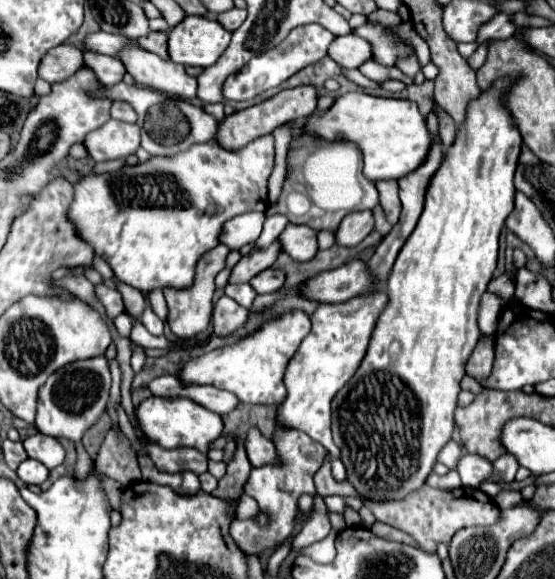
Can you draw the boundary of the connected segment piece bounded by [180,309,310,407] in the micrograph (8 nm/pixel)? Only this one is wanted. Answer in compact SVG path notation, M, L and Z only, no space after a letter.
M294 309L278 317L270 317L268 321L262 323L262 327L242 337L234 345L214 349L198 359L188 361L180 371L180 377L186 383L212 385L216 389L230 391L240 399L240 403L280 407L288 395L284 385L286 367L308 333L310 333L310 317L302 309Z

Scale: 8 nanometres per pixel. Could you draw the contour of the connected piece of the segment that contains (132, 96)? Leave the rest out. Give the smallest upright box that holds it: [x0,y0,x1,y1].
[104,83,168,125]

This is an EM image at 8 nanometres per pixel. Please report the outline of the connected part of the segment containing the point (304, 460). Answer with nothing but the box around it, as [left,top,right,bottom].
[230,427,326,555]

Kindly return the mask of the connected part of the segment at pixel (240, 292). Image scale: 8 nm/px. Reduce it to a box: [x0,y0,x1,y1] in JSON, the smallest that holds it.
[226,283,256,309]

